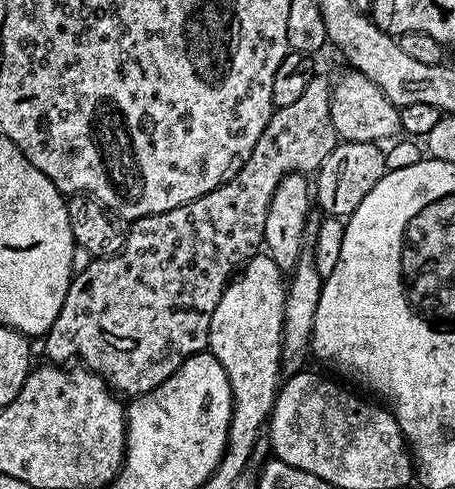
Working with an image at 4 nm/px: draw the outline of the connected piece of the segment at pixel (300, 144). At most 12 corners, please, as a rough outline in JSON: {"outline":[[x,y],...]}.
{"outline":[[323,74],[222,184],[130,221],[42,341],[112,392],[204,351],[277,182],[337,137]]}

